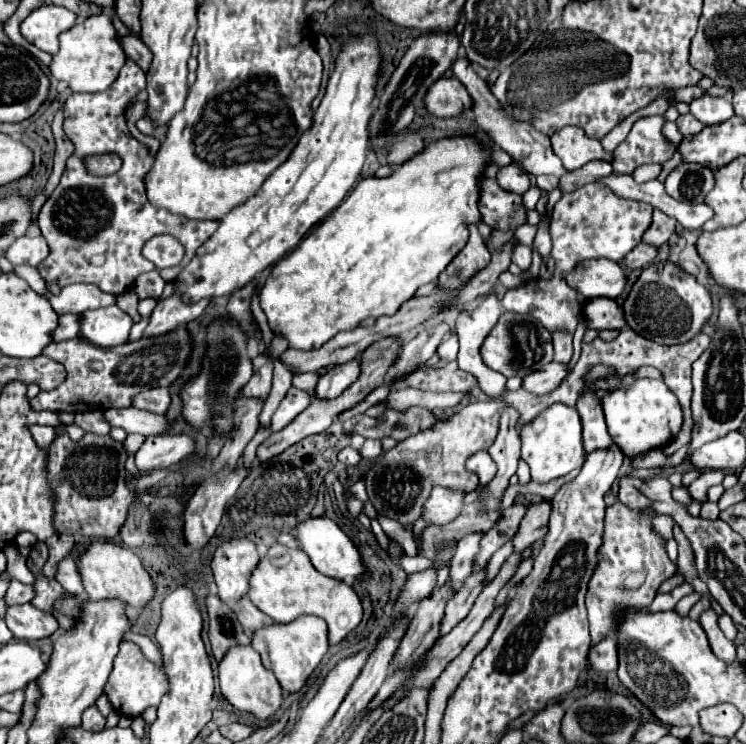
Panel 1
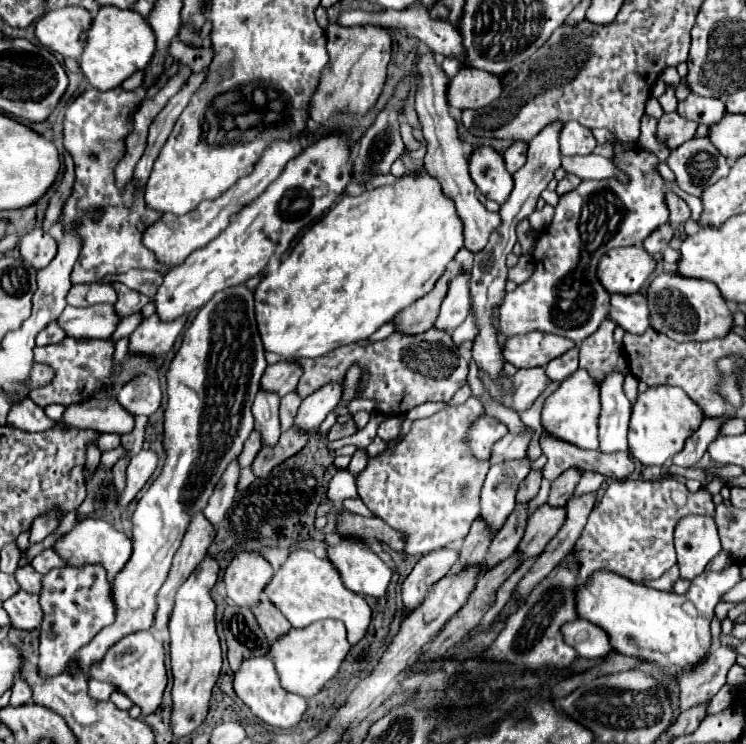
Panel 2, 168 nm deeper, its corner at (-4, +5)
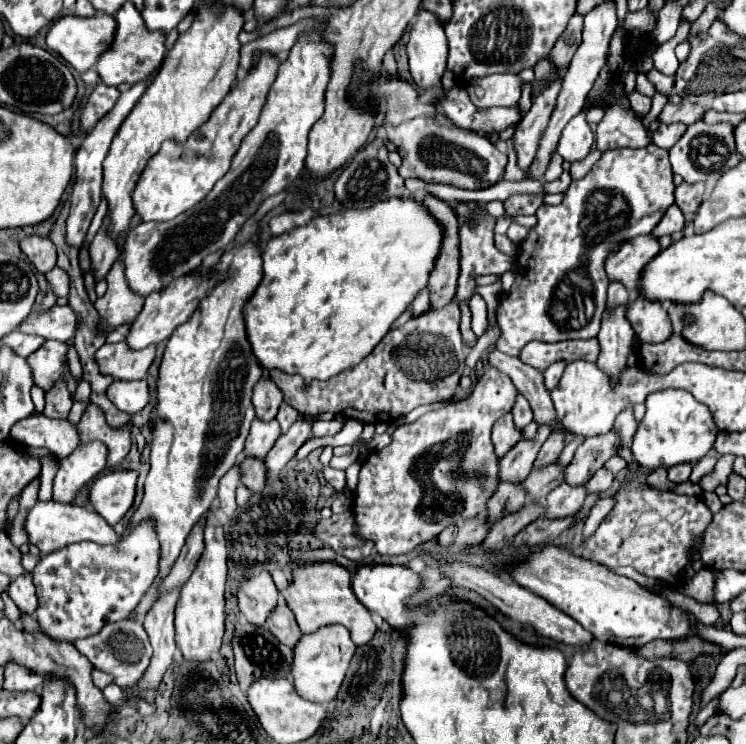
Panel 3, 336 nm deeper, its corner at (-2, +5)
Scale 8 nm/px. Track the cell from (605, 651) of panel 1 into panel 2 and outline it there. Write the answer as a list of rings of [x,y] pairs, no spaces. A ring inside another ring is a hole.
[[[582,618],[572,620],[570,624],[564,624],[562,638],[578,652],[578,656],[590,658],[590,660],[600,660],[612,650],[608,642],[608,634],[602,632],[602,628]]]

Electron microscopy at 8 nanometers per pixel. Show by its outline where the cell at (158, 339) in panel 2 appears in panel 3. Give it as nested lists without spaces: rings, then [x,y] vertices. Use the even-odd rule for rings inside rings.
[[[106,342],[96,352],[96,362],[102,374],[110,374],[120,380],[142,380],[148,374],[148,368],[156,356],[156,344],[150,344],[142,350],[134,350],[128,342]]]

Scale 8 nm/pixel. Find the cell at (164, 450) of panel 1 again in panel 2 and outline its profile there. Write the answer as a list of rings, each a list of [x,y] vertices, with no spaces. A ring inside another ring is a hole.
[[[142,450],[138,456],[134,456],[126,468],[126,488],[118,494],[118,506],[126,508],[134,496],[140,492],[140,488],[150,480],[152,472],[156,470],[156,454],[152,450]]]

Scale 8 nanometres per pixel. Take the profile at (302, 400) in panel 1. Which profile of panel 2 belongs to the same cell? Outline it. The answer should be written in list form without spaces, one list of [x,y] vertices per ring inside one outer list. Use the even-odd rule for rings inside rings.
[[[290,392],[290,394],[286,394],[286,396],[282,398],[282,402],[280,402],[280,422],[282,422],[282,430],[292,428],[294,416],[296,416],[296,412],[298,412],[300,402],[302,402],[302,400],[298,398],[296,392]]]

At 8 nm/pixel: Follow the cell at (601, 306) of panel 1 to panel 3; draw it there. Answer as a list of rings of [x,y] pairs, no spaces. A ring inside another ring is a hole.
[[[638,296],[626,306],[628,322],[632,324],[636,336],[642,342],[660,342],[670,336],[668,314],[660,302],[652,302],[644,296]]]

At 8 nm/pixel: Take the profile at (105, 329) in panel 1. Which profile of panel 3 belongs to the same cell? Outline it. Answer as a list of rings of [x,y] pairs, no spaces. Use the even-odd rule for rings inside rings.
[[[56,306],[52,308],[52,312],[46,312],[42,316],[28,316],[22,324],[20,324],[20,332],[28,332],[28,334],[40,334],[46,340],[60,340],[60,342],[68,342],[74,340],[76,330],[78,330],[78,322],[80,318],[76,316],[76,312],[70,306]]]

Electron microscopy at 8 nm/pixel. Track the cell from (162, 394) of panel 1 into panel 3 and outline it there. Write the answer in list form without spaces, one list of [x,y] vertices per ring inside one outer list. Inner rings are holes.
[[[114,380],[106,390],[106,396],[114,402],[116,408],[128,414],[138,414],[150,402],[146,380]]]

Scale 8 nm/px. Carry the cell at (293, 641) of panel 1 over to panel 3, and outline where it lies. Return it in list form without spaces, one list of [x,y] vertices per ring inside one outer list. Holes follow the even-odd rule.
[[[340,624],[324,626],[318,632],[304,634],[292,648],[292,678],[296,692],[310,702],[318,704],[330,702],[338,694],[338,688],[344,680],[354,650],[356,644],[350,640],[350,632]]]

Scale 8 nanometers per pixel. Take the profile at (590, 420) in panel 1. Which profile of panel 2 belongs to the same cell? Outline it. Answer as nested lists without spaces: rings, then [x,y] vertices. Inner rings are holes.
[[[606,318],[594,336],[580,344],[580,366],[590,372],[590,376],[600,382],[608,372],[628,372],[626,352],[614,342],[614,320]]]

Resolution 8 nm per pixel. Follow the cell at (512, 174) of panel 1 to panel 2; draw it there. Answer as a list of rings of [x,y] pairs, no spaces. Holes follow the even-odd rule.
[[[516,140],[502,156],[506,160],[506,168],[510,174],[514,174],[518,168],[524,166],[526,162],[526,150],[528,150],[528,144],[522,142],[522,140]]]

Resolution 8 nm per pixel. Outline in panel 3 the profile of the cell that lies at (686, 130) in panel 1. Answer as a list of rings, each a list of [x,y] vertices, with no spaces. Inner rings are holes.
[[[660,124],[660,128],[656,132],[652,132],[652,142],[660,148],[670,150],[672,144],[676,144],[676,140],[680,140],[684,130],[686,130],[684,124]]]

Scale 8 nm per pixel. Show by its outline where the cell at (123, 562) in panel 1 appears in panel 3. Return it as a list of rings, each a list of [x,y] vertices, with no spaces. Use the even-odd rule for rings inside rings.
[[[54,500],[36,502],[36,506],[30,510],[30,514],[26,518],[26,532],[32,540],[32,544],[40,548],[42,556],[62,550],[64,546],[74,544],[78,540],[90,540],[96,544],[118,544],[118,540],[120,540],[120,536],[114,532],[114,528],[100,514],[96,514],[92,506],[58,504]]]

